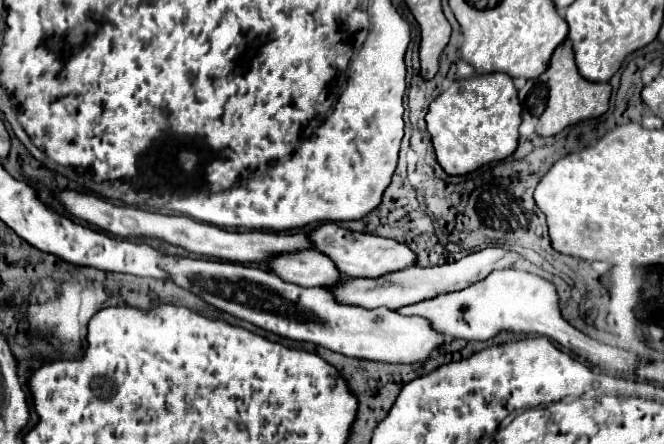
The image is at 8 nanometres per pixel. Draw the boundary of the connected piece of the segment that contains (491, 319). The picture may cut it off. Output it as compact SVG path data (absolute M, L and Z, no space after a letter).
M514 269L492 271L486 279L462 291L438 295L436 299L428 299L424 303L400 307L398 311L400 315L426 317L434 327L440 327L440 331L444 331L448 339L488 341L500 333L524 335L524 337L542 335L542 337L548 337L550 341L556 341L560 347L574 353L576 357L582 357L590 365L596 365L604 371L608 369L608 371L618 371L618 373L632 373L636 359L638 359L636 355L624 349L598 343L592 337L574 329L570 323L566 323L558 309L558 295L556 295L554 285L524 271L514 271Z

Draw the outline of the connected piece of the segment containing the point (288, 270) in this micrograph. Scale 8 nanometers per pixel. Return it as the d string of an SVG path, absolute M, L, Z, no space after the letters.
M304 251L300 255L282 255L280 259L272 259L270 267L284 281L296 283L300 287L332 289L344 279L344 273L338 271L334 261L320 251Z

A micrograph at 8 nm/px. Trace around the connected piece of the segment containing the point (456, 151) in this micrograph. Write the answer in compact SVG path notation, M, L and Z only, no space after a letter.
M484 73L454 81L448 91L432 101L426 115L440 167L448 175L466 175L486 163L510 157L518 147L520 111L522 107L510 75Z

